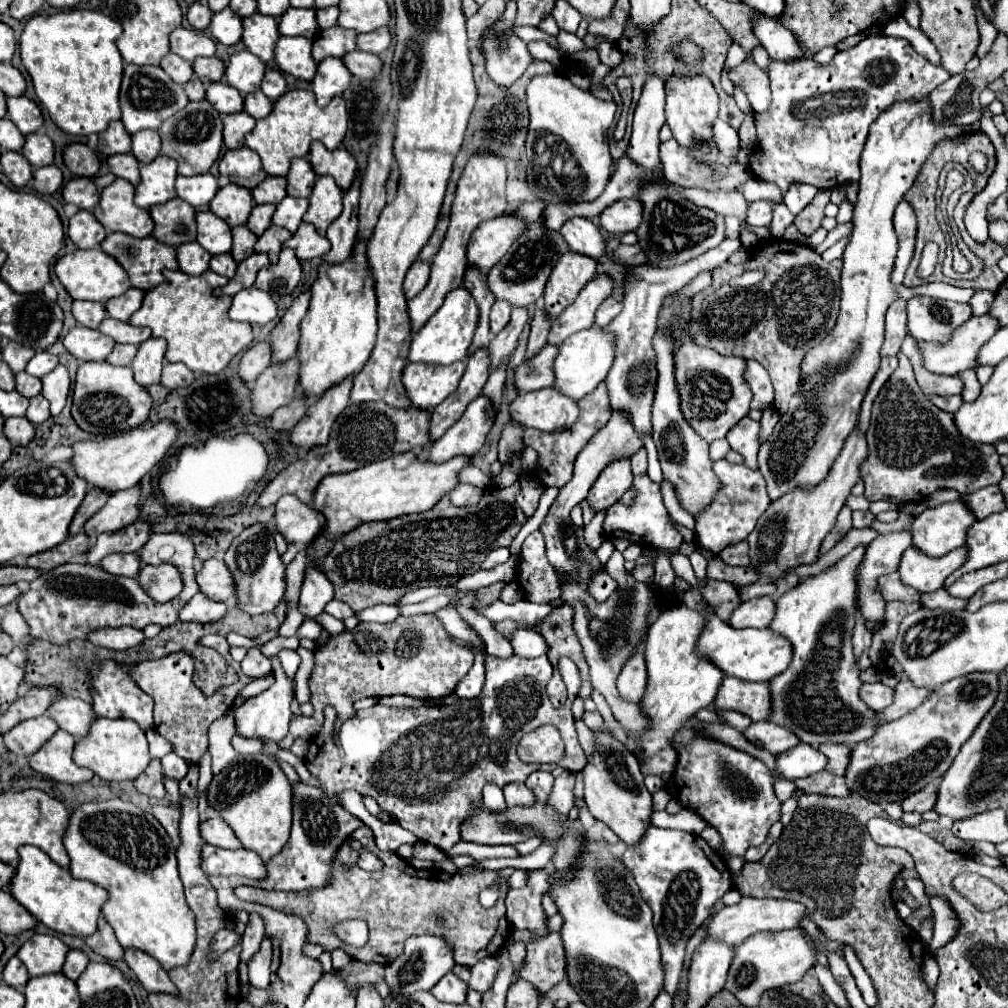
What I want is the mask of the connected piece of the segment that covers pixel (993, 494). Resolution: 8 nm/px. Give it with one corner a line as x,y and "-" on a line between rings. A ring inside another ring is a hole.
987,486
971,496
961,496
961,500
965,500
971,508
971,512
975,512
977,518
985,518
993,512
1001,512
1005,510
1005,500
1003,500
1003,492
999,486

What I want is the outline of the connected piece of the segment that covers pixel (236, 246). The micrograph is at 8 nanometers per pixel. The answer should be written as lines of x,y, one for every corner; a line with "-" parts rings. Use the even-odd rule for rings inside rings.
235,226
231,232
233,232
231,256
235,258
235,262
241,262
253,254
253,244
255,244
257,236
253,232
249,232
247,226

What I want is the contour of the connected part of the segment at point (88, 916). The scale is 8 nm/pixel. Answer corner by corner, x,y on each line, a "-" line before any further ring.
35,846
19,848
21,862
11,882
11,894
47,928
69,936
91,936
97,930
101,908
107,902
107,892
89,880
77,880
69,870
57,866
43,850

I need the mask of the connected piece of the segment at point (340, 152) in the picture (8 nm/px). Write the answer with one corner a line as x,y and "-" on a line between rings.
313,142
309,150
309,162
317,176
333,176
341,190
347,190
357,174
357,162
345,148
329,150
323,144

